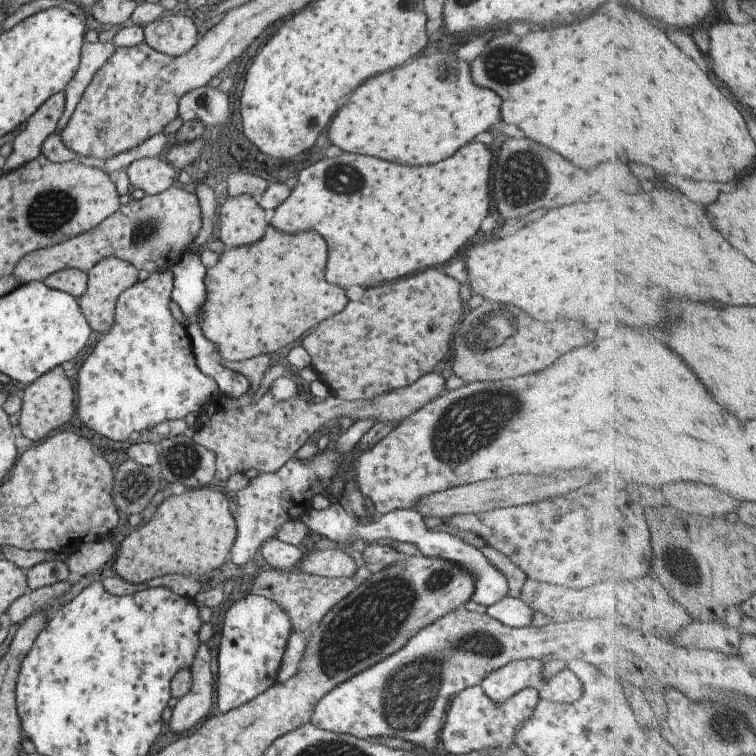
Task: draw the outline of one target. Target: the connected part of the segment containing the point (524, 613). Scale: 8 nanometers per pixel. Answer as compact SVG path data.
M506 596L488 606L485 614L498 620L502 625L518 629L530 626L533 613L521 599Z

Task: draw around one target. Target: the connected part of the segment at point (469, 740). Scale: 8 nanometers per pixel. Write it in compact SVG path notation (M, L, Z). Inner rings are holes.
M479 685L464 688L454 696L445 712L439 744L447 754L489 752L511 747L515 744L514 733L532 716L537 701L538 694L534 688L524 688L503 702L491 700Z

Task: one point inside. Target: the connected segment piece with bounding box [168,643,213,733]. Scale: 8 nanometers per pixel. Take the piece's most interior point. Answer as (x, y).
(193, 707)

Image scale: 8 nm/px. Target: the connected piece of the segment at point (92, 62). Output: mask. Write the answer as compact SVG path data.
M83 41L80 48L80 61L77 70L73 73L71 80L65 85L64 88L64 109L60 119L58 120L55 132L58 132L65 126L69 120L73 109L89 81L93 75L105 61L114 53L115 45L110 43L89 43Z

